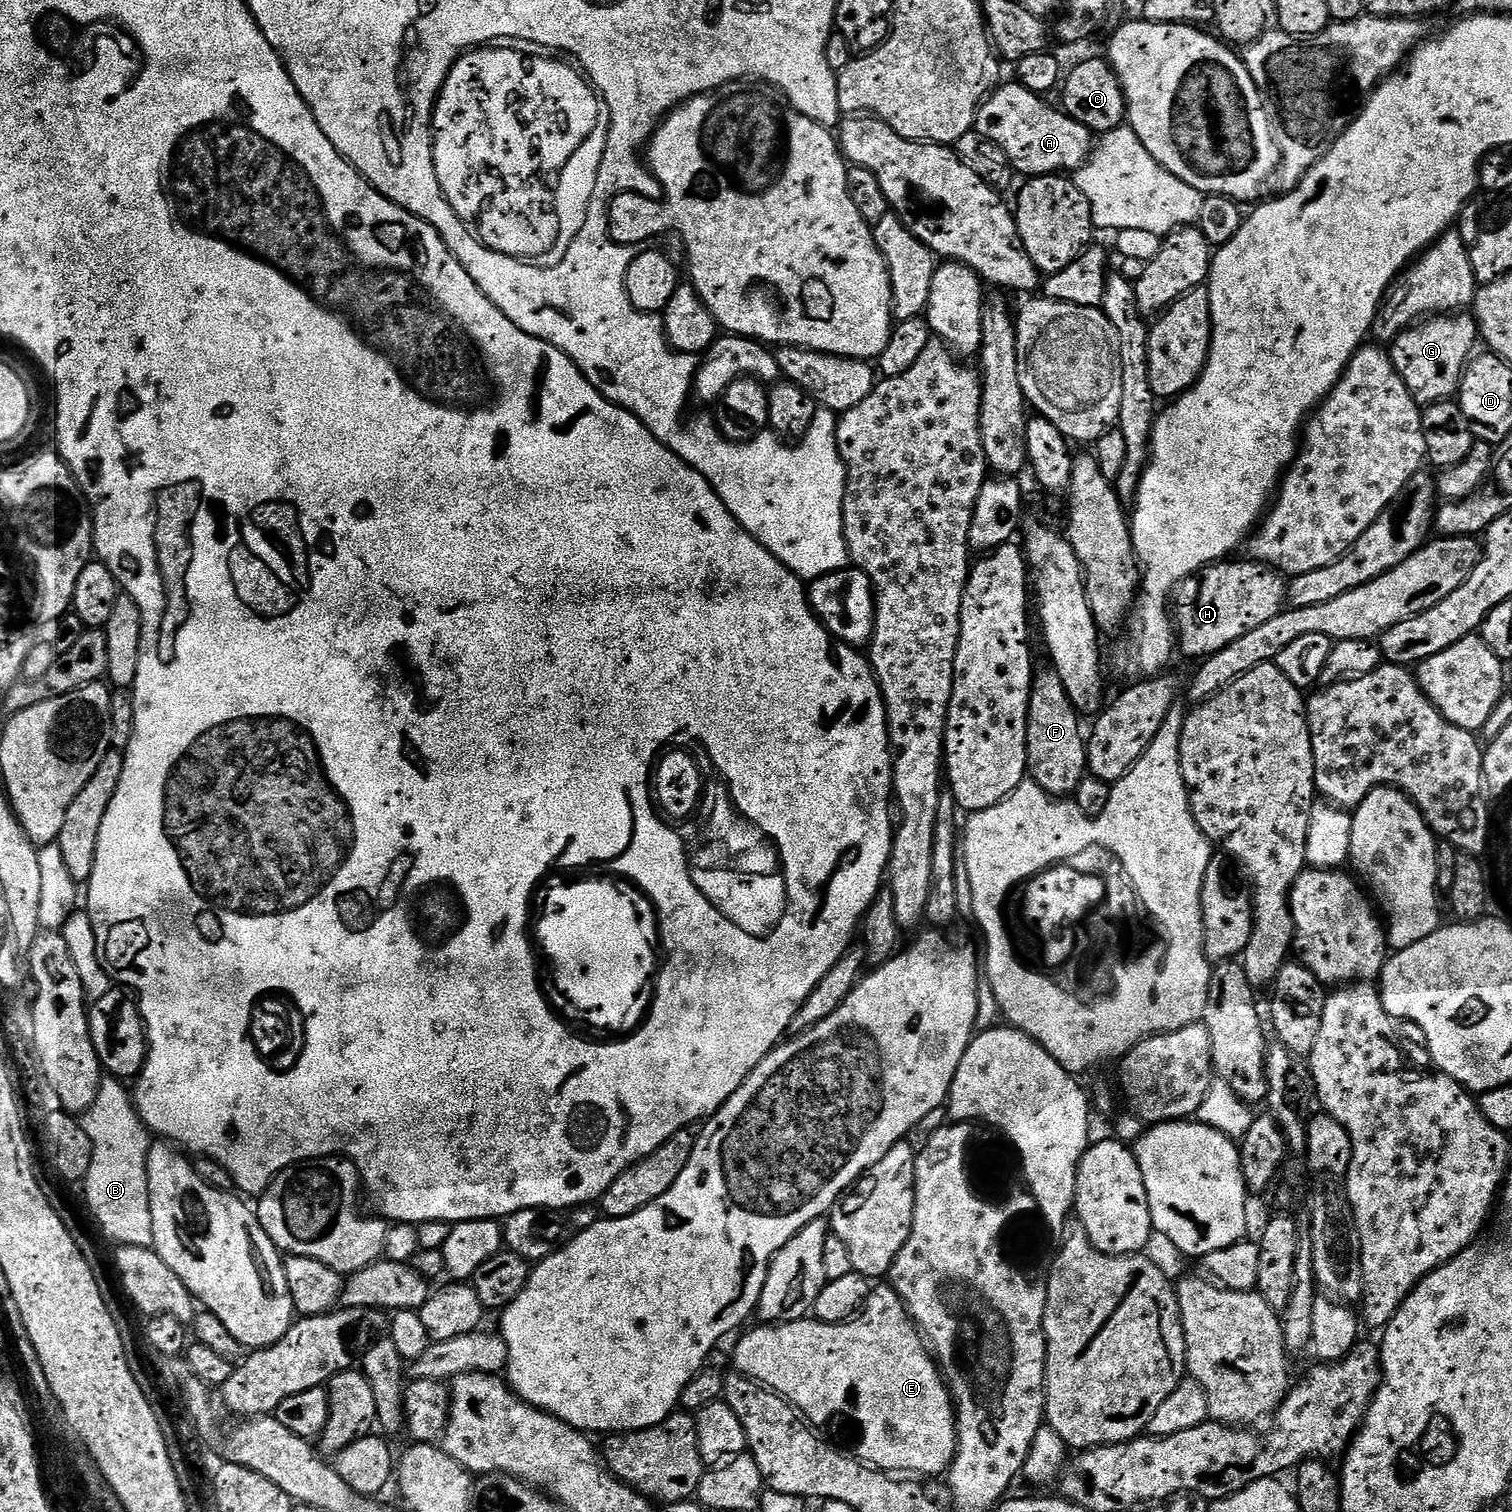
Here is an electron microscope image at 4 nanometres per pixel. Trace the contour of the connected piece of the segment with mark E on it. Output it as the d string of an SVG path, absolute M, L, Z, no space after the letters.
M880 1282L877 1284L880 1285L877 1288L875 1285L869 1291L868 1300L859 1315L846 1324L824 1324L815 1318L805 1318L792 1320L789 1324L765 1323L760 1326L764 1328L750 1329L736 1344L735 1371L741 1376L747 1376L749 1380L755 1380L756 1383L771 1388L779 1396L784 1397L813 1429L827 1434L833 1441L845 1440L853 1448L851 1451L854 1453L855 1459L889 1474L915 1474L920 1478L940 1478L951 1469L952 1460L956 1456L956 1410L952 1394L948 1390L947 1383L920 1329L916 1327L916 1321L909 1317L900 1295L892 1289L891 1283Z

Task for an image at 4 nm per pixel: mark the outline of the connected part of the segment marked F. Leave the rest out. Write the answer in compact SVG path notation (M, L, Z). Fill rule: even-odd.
M1045 666L1032 678L1030 706L1026 722L1027 775L1031 783L1042 786L1046 794L1057 798L1071 797L1088 772L1088 745L1085 733L1080 733L1081 713L1070 702L1066 686L1055 668Z

